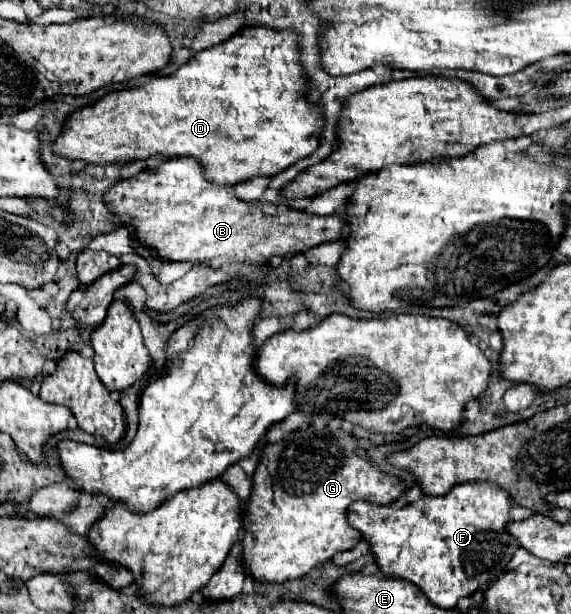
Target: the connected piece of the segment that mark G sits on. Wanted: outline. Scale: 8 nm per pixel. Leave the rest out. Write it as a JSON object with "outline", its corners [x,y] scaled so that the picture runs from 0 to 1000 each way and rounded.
{"outline":[[[538,699],[538,702],[520,702],[520,705],[506,705],[492,721],[475,721],[461,731],[457,738],[457,751],[447,764],[447,774],[443,774],[443,796],[440,796],[440,806],[436,813],[426,819],[426,878],[422,878],[422,888],[426,888],[426,907],[422,914],[429,917],[429,930],[436,930],[436,936],[447,943],[447,946],[457,946],[457,950],[499,950],[499,946],[510,946],[510,943],[524,943],[531,936],[538,936],[552,920],[559,917],[569,917],[576,914],[587,901],[594,897],[611,897],[618,894],[629,881],[632,881],[632,871],[611,858],[611,852],[604,849],[604,829],[611,826],[611,819],[618,816],[646,816],[646,819],[657,819],[657,822],[681,822],[688,819],[699,806],[706,803],[706,787],[695,780],[695,777],[685,777],[685,774],[674,774],[664,767],[660,757],[653,757],[643,741],[636,741],[629,735],[629,721],[625,715],[618,715],[611,705],[604,702],[566,702],[566,705],[555,705],[548,699]]]}

